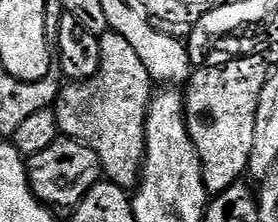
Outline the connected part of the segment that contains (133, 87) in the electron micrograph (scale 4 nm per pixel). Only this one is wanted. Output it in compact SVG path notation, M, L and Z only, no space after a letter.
M108 32L99 39L101 64L99 70L83 82L71 82L60 89L53 107L59 121L60 135L74 138L97 152L106 181L124 188L139 184L143 169L147 109L153 97L153 83L141 56L133 52L125 36Z

